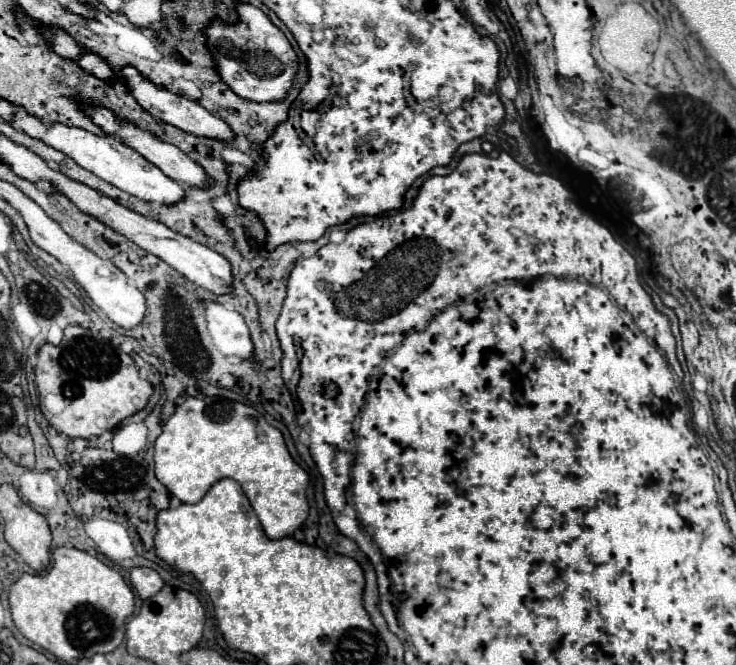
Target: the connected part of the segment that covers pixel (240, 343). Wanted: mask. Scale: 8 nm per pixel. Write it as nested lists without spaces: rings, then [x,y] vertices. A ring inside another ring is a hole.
[[[204,302],[204,316],[208,322],[208,332],[222,354],[252,358],[248,326],[234,308],[218,302]]]

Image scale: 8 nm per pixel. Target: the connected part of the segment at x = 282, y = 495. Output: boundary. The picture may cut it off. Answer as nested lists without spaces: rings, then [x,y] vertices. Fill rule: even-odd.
[[[210,396],[184,400],[162,426],[162,434],[154,444],[154,460],[156,460],[156,478],[170,490],[170,494],[174,494],[180,502],[188,504],[200,502],[214,482],[222,478],[234,478],[248,496],[268,538],[292,536],[308,518],[306,470],[300,468],[290,456],[282,432],[270,426],[266,418],[248,404]]]

